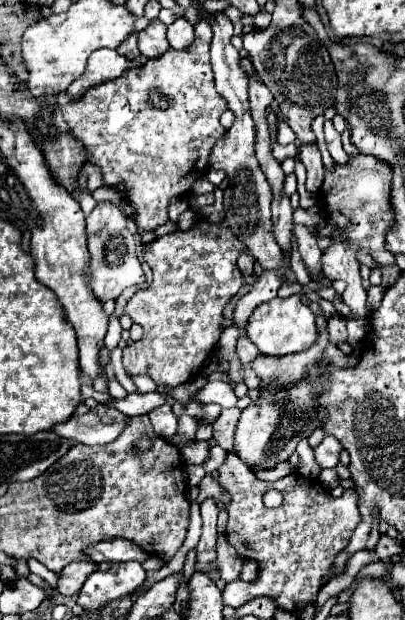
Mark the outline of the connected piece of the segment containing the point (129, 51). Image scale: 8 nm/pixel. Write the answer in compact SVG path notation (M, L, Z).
M127 37L127 39L117 47L117 51L119 51L121 55L125 55L127 59L135 59L135 57L139 55L139 49L137 49L137 37Z

